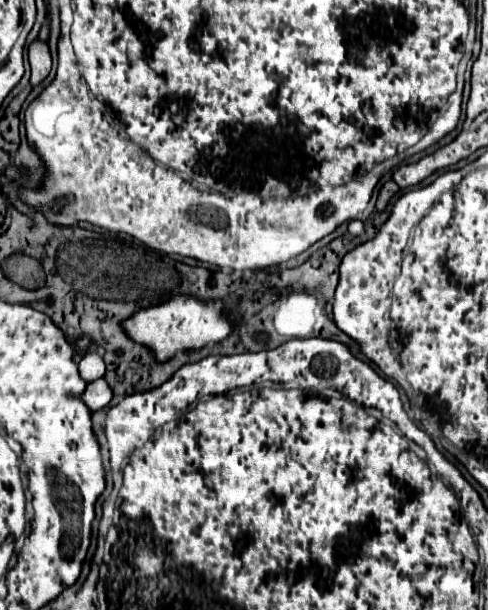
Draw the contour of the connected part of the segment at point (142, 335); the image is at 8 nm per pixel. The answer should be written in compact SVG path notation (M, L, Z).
M178 295L162 305L142 309L130 319L126 319L122 325L126 327L126 333L130 335L132 341L150 347L156 353L156 359L160 361L168 361L180 349L200 349L206 343L222 341L232 329L232 323L228 323L222 315L220 301L202 303L194 297L184 297L184 295Z

